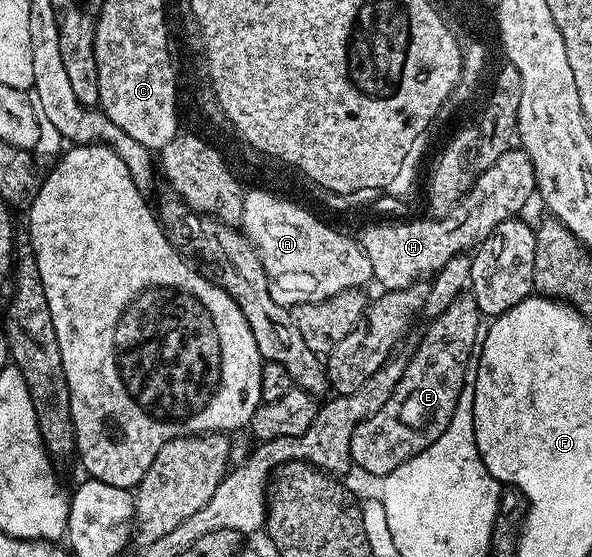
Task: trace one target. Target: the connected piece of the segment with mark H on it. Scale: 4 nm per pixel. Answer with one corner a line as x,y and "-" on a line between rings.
514,146
497,164
484,169
477,182
462,197
455,211
429,220
386,219
386,224
371,224
359,235
361,248
371,258
374,281
388,290
405,288
422,278
429,278
461,253
476,249
499,226
499,222
514,219
517,212
537,192
537,179
528,154

